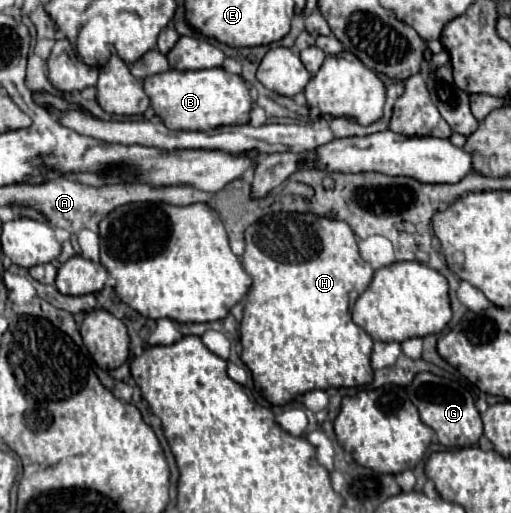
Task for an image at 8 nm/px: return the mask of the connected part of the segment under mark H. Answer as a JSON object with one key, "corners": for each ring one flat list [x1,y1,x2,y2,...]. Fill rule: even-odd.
{"corners":[[279,212,279,214,265,216,259,222,255,222,253,226,249,226,247,232,245,232,245,244,247,244,247,248,245,248,245,254,243,254,243,268,249,274,249,278,253,280,253,284,251,284,251,290,249,290,245,306,243,306,243,320,241,320,241,360,251,370,253,384,261,392,261,396,265,400,269,400,271,404,285,406,295,396,305,394,309,390,319,390,319,388,321,390,327,390,327,388,353,388,353,386,371,384,373,382,373,368,371,368,369,358,371,358,371,350,373,350,373,340,371,340,371,336,363,328,359,328,351,320,351,306,367,290,367,286,369,286,369,282,373,278,373,268,361,258,355,234,349,228,349,224,341,222,341,220,321,218,321,216,315,216,315,214,299,216,299,214]]}

